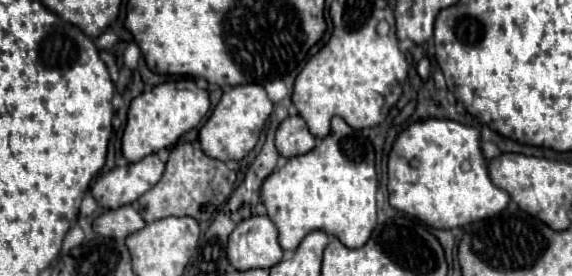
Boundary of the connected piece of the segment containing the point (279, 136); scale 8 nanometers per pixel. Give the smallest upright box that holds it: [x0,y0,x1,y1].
[275,116,315,158]

